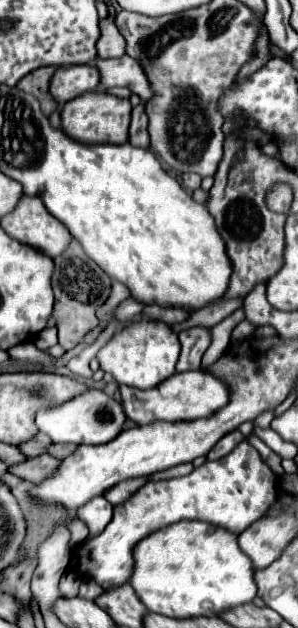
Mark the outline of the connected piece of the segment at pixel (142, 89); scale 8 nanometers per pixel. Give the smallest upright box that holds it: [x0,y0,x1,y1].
[96,56,154,102]

